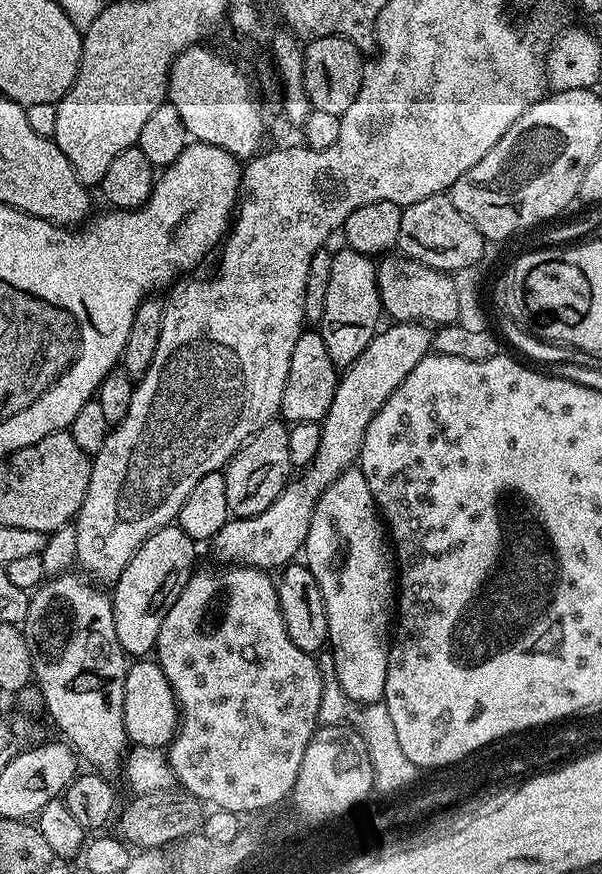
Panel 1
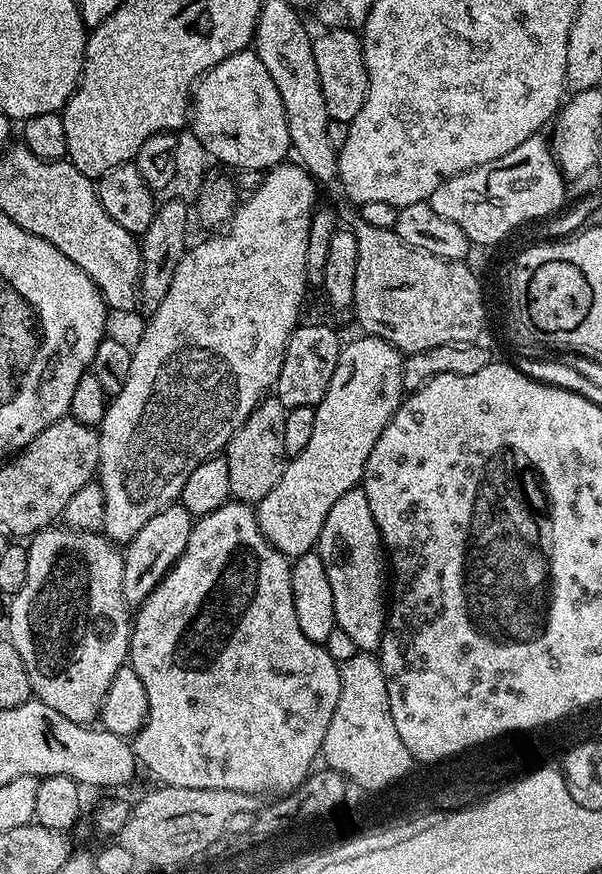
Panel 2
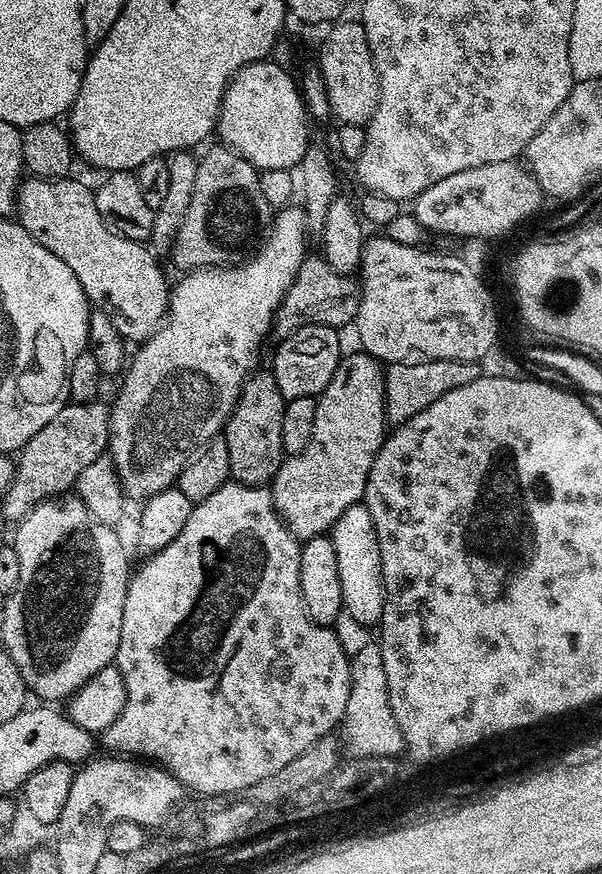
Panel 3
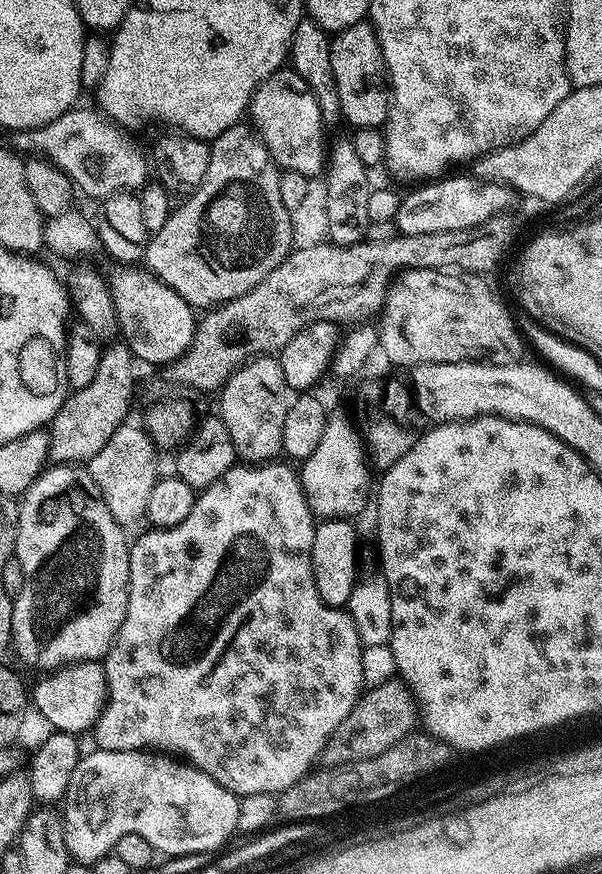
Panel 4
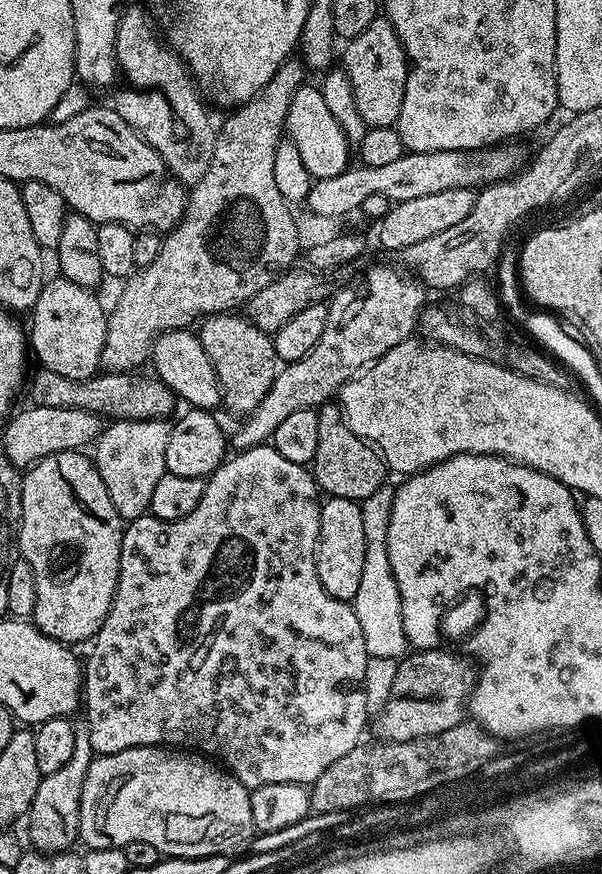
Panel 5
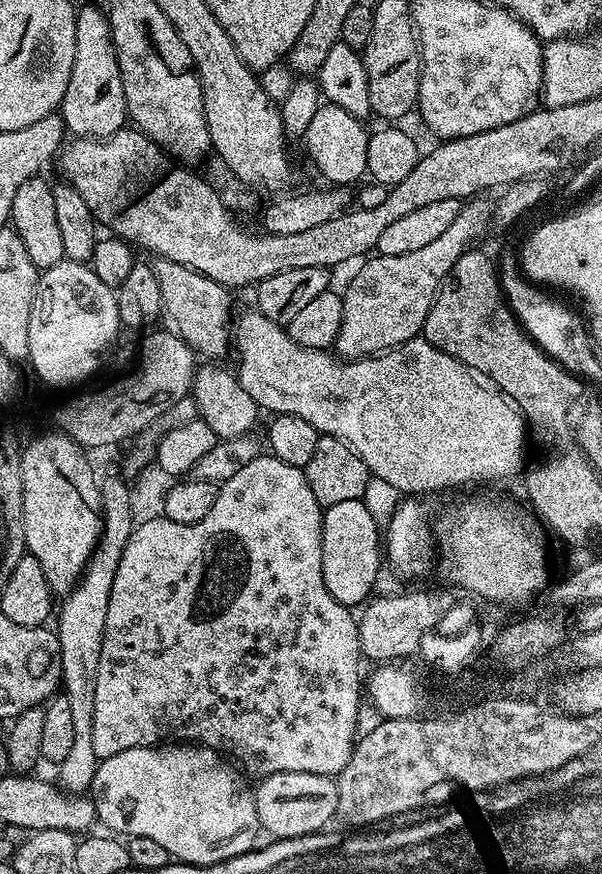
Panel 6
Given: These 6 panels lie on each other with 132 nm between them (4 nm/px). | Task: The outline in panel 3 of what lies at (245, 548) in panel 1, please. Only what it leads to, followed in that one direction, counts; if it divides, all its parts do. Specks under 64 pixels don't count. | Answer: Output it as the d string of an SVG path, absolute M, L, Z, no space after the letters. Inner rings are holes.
M356 350L343 357L334 370L334 378L326 386L326 390L316 400L314 410L314 434L310 438L310 446L302 450L298 456L288 456L270 481L272 504L276 513L284 519L284 525L290 529L297 540L303 542L331 533L334 522L342 518L342 514L350 506L361 503L364 499L366 482L370 474L370 466L378 454L378 450L386 439L386 372L382 364L363 350Z

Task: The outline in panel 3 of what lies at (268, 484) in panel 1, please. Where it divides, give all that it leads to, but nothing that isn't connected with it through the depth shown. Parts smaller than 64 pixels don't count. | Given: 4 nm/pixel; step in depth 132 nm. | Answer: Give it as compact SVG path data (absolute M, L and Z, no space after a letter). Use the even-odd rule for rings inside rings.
M257 370L248 377L240 392L240 400L234 406L228 423L224 425L222 438L226 442L226 454L230 454L230 476L238 484L267 485L286 459L282 446L282 414L286 401L271 371Z

